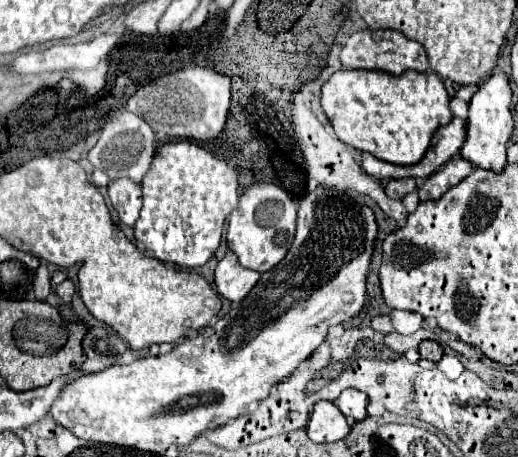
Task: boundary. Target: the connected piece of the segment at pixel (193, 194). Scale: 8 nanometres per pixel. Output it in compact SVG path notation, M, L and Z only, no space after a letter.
M189 140L169 142L157 148L153 166L145 174L141 186L143 186L143 208L141 208L141 218L135 222L133 228L135 238L141 240L147 246L147 250L151 250L153 256L161 262L171 262L181 268L197 268L207 264L221 244L225 218L239 202L237 196L239 182L233 166L229 166L225 160L217 160L211 152L197 146L195 142Z

